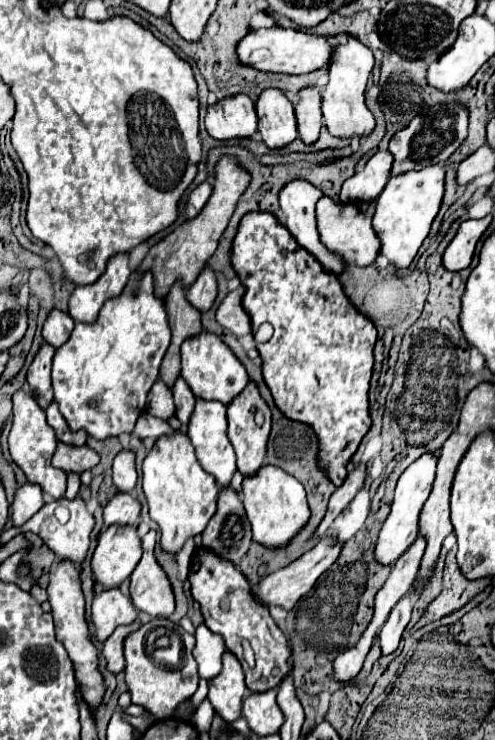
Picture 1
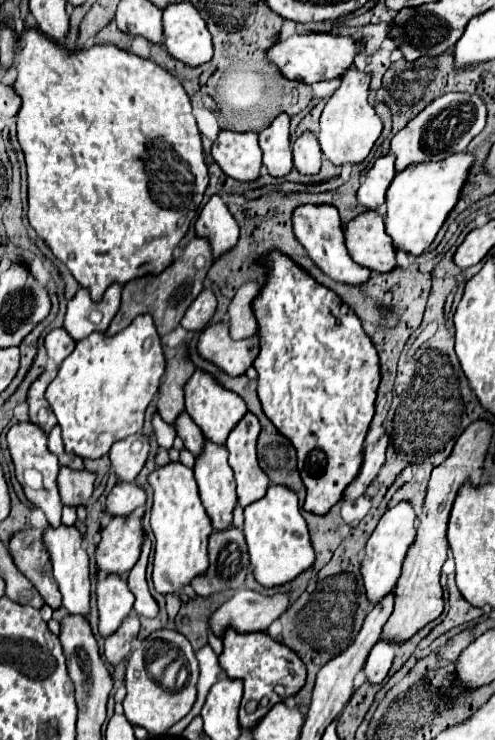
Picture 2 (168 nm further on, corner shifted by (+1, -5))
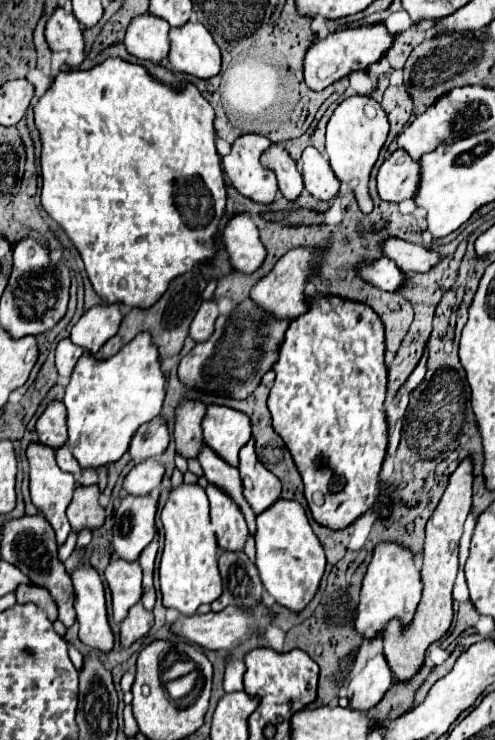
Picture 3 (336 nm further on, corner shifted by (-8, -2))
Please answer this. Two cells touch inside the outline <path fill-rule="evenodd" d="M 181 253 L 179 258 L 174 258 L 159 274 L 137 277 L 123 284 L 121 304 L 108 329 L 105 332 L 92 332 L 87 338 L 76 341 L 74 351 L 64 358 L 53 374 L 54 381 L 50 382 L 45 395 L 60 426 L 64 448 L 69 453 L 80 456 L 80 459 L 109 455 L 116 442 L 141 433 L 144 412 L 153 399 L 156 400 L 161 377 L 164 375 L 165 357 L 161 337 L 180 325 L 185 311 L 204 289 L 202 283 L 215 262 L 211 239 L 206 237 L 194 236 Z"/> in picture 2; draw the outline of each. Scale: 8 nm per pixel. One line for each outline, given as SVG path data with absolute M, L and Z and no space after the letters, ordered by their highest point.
M194 236L184 246L181 253L179 258L174 258L168 267L159 271L159 274L137 277L123 284L119 310L105 331L108 336L113 336L113 334L124 330L139 314L150 313L152 315L154 325L156 325L157 332L161 337L165 334L168 335L180 325L185 311L200 294L200 291L204 289L202 283L215 262L211 239L206 237Z
M150 313L139 314L124 330L113 334L113 336L108 336L105 332L92 332L87 338L82 338L82 340L76 341L74 351L71 352L69 356L64 358L64 361L59 366L56 372L54 372L54 381L50 382L46 389L45 395L48 399L50 407L52 407L53 413L57 418L57 424L59 424L61 429L61 438L64 443L64 448L69 453L74 453L80 456L80 459L86 458L101 458L101 456L109 455L112 445L124 438L129 438L133 434L141 433L144 424L144 412L146 412L148 406L153 401L156 400L156 395L159 390L161 383L161 377L164 375L165 369L165 357L163 354L163 344L160 342L161 336L158 334L156 325L154 325L154 320Z

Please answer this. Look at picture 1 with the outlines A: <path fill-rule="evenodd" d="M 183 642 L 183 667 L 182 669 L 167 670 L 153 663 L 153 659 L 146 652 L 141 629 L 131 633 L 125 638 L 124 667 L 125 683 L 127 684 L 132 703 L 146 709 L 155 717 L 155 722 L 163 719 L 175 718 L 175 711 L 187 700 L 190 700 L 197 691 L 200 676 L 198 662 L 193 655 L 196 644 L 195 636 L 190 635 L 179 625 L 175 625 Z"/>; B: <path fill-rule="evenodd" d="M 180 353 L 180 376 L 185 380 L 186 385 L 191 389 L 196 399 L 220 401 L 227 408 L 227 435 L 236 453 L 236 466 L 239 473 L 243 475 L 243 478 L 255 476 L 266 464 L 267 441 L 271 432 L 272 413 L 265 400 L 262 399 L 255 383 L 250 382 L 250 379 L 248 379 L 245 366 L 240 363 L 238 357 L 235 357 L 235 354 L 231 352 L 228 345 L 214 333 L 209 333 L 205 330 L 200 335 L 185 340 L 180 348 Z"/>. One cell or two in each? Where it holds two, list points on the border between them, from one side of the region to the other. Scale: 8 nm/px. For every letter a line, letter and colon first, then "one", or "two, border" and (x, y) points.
A: one
B: two, border (250, 382), (238, 394), (227, 406)

